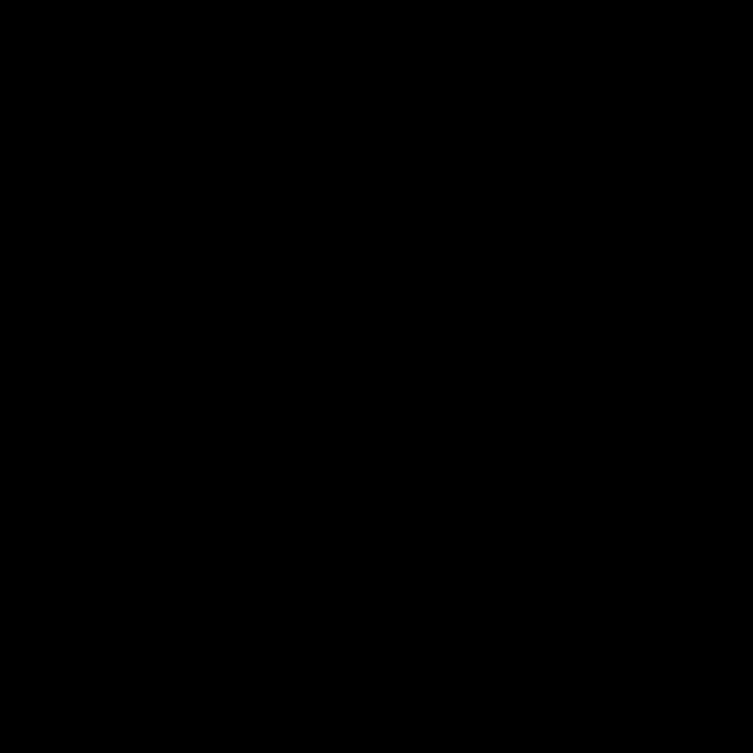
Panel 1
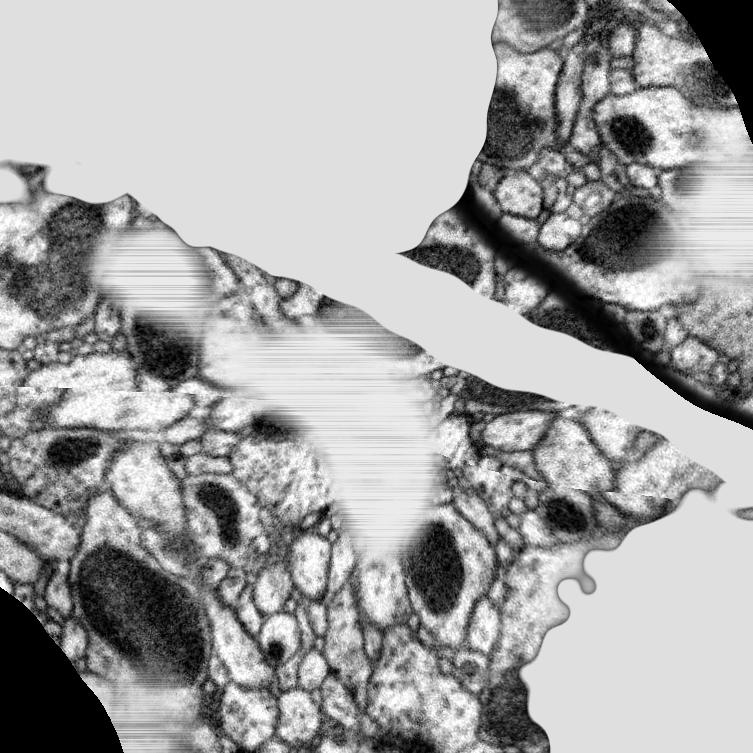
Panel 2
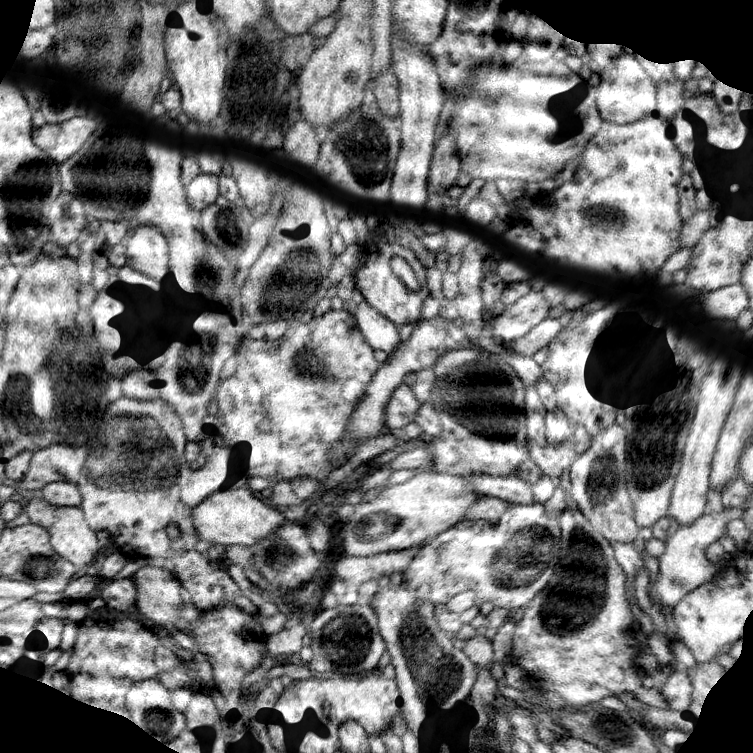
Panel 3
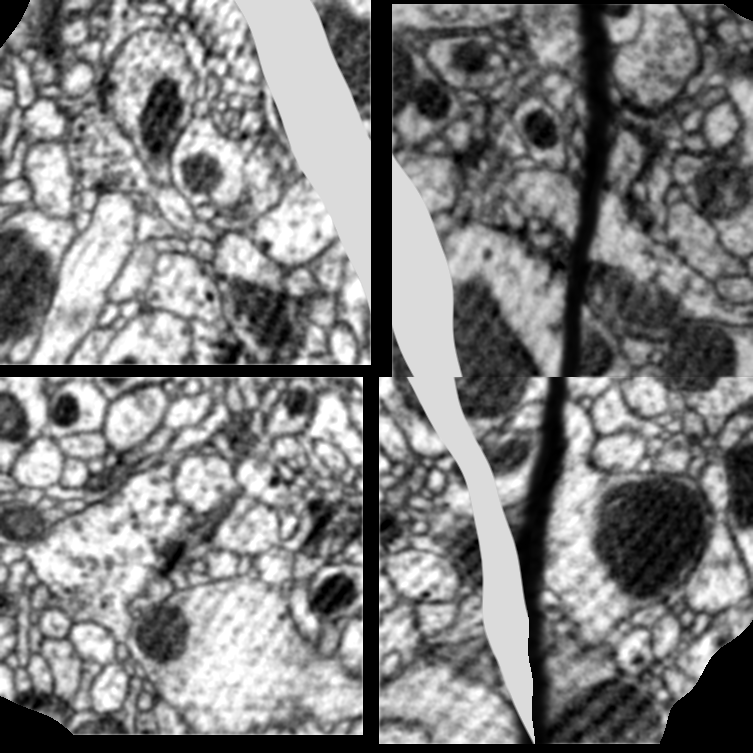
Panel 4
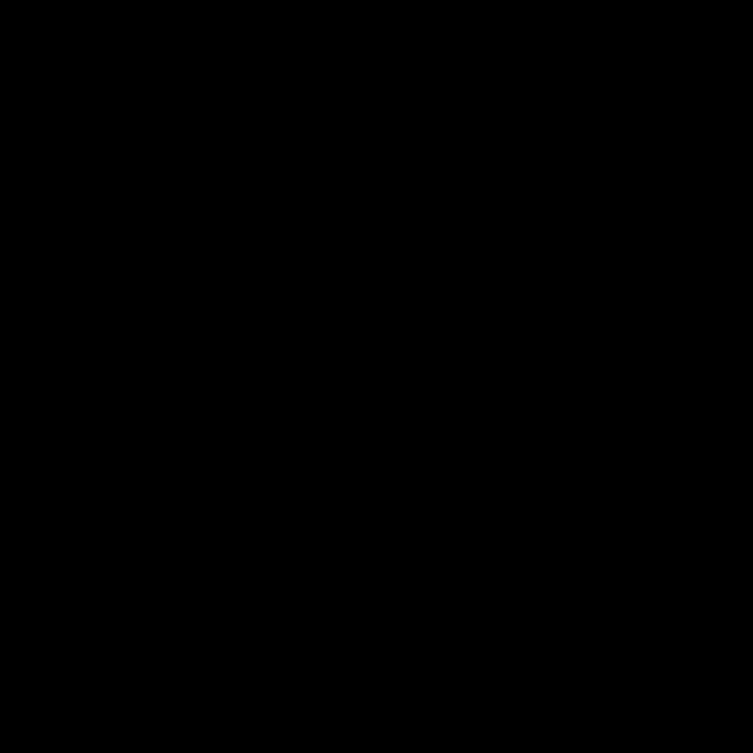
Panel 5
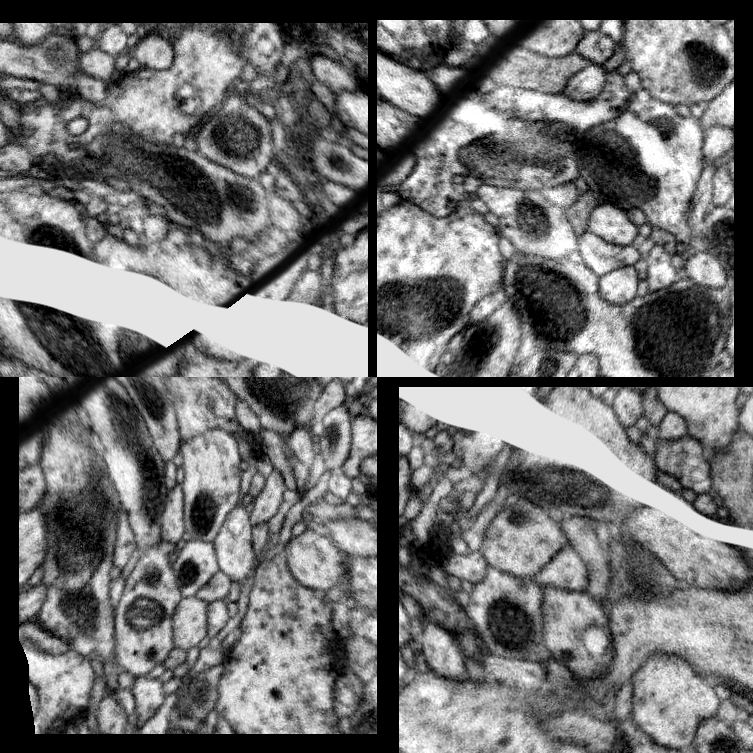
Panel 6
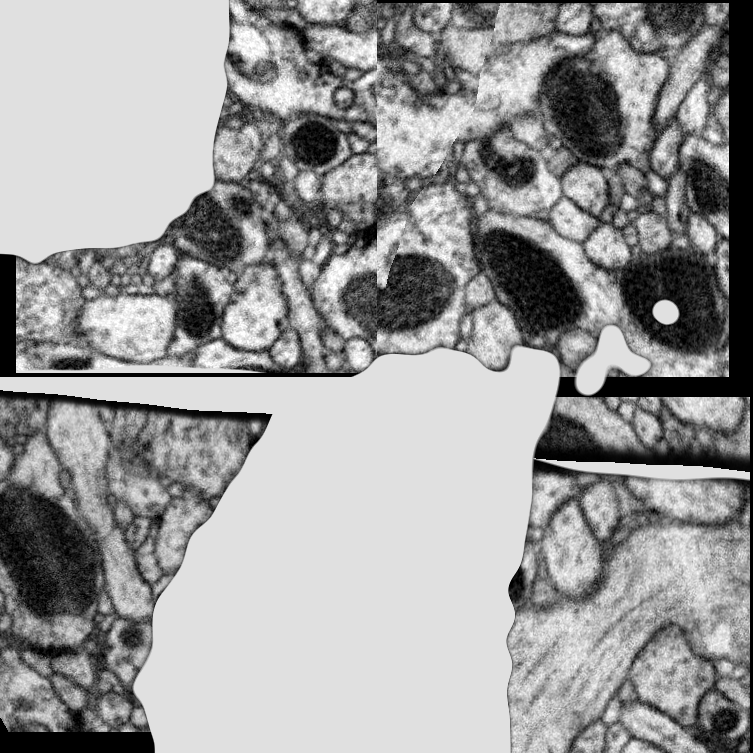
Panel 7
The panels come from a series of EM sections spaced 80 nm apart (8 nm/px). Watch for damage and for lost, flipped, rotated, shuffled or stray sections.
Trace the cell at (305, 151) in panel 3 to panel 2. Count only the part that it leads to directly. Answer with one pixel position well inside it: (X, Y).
(612, 427)

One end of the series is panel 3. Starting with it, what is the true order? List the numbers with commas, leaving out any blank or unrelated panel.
3, 6, 4, 7, 2

